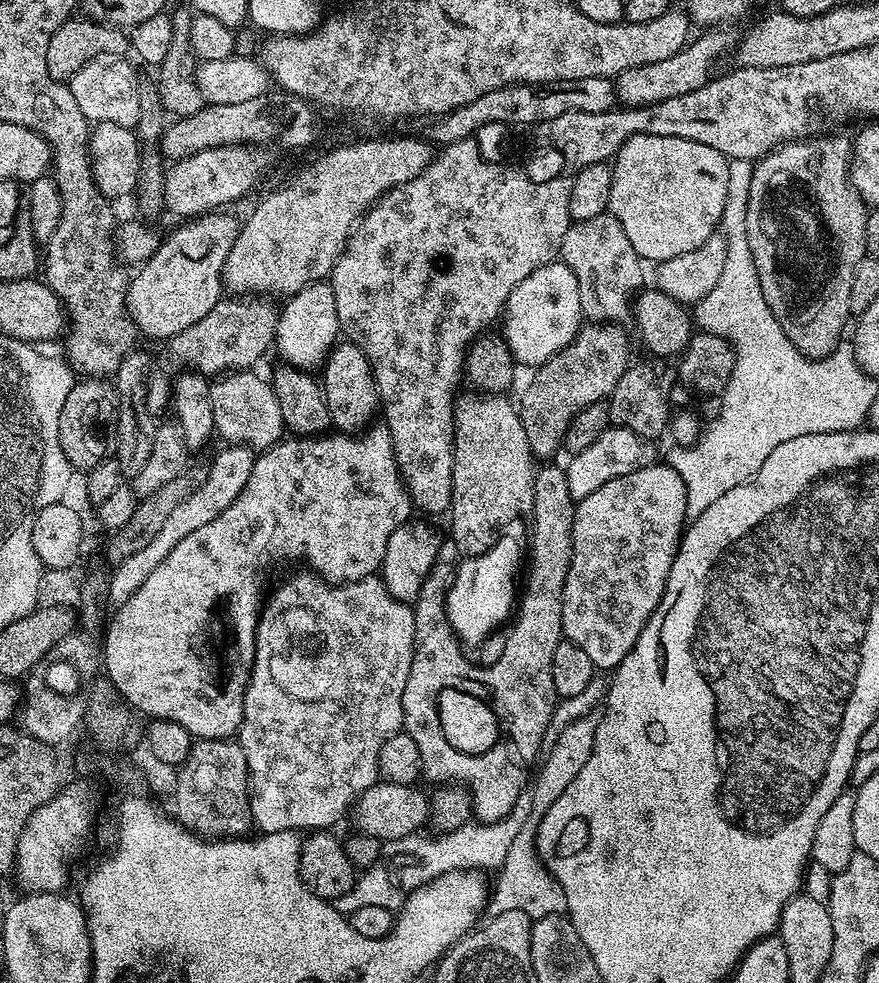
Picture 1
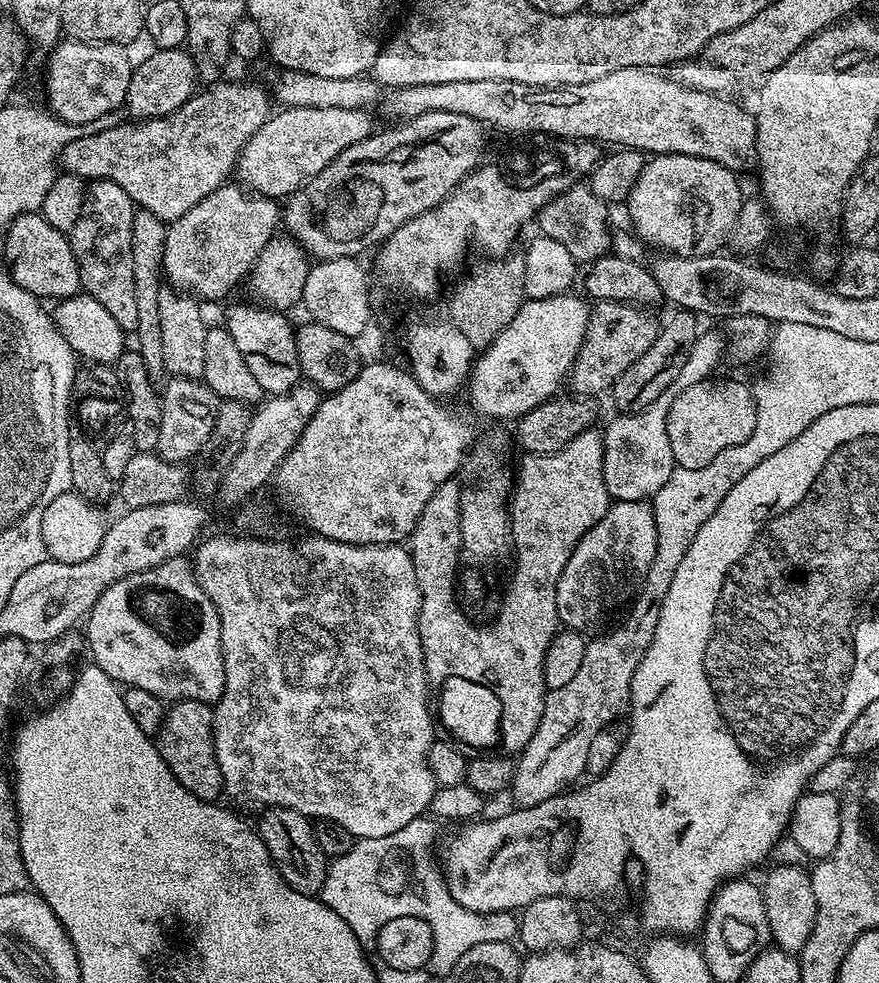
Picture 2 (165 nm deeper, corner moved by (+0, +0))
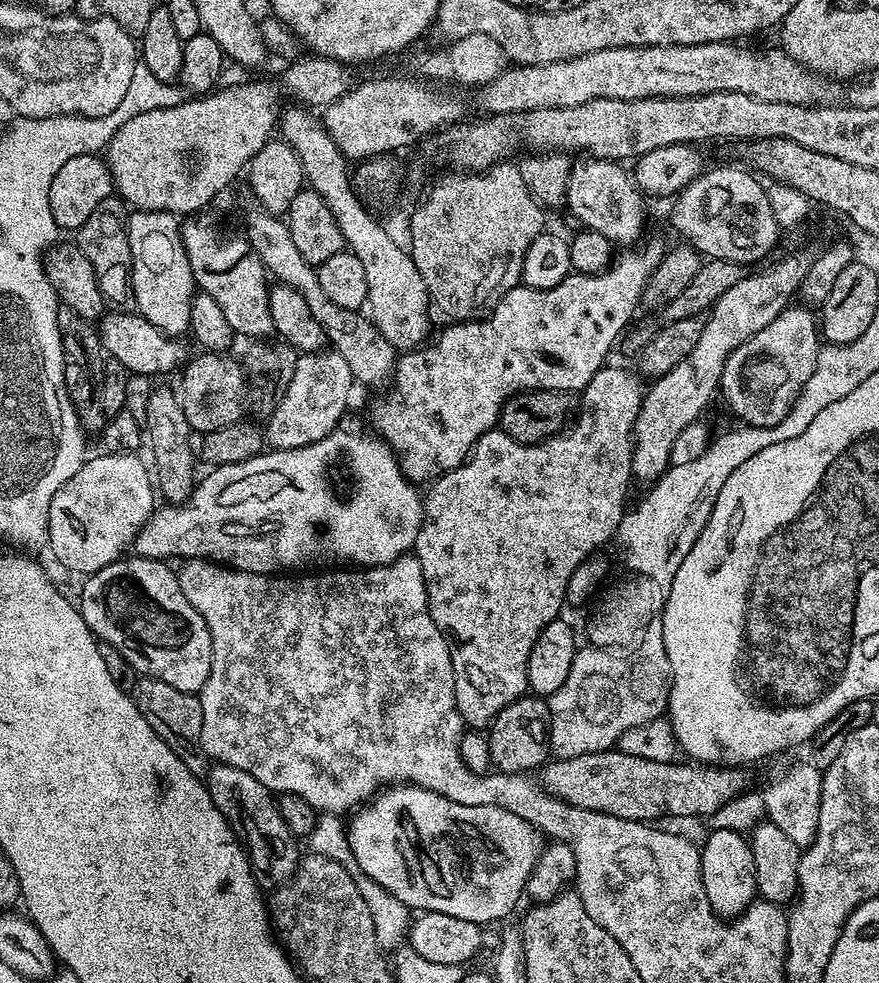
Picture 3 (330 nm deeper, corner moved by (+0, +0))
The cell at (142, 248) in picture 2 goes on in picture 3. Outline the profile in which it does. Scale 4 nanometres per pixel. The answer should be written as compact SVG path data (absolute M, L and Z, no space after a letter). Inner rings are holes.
M153 387L150 402L146 410L146 418L142 421L143 431L146 433L146 444L152 447L151 467L154 469L154 484L159 495L164 496L169 505L185 504L198 483L196 464L198 456L194 451L194 433L190 422L180 404L180 397L168 388Z

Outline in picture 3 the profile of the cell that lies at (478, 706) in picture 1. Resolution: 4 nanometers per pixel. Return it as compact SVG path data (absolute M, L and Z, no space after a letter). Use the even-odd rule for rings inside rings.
M611 366L600 368L594 374L594 378L590 378L587 388L583 389L582 399L578 404L578 415L570 430L565 430L558 436L552 436L549 440L543 440L541 444L523 444L499 430L482 434L476 445L472 447L472 451L468 453L467 460L454 470L445 472L443 476L437 476L431 481L429 488L432 489L423 497L424 521L418 530L414 555L422 566L422 578L426 582L430 618L434 618L434 626L438 626L442 635L448 637L449 641L455 645L452 648L454 694L460 716L469 729L487 729L500 711L529 691L526 666L530 662L530 650L534 642L538 642L540 631L561 615L560 607L565 607L566 604L566 586L570 582L570 574L574 574L577 566L600 550L607 540L611 541L622 522L626 511L624 499L628 496L628 483L633 483L634 480L632 426L636 423L636 416L640 413L646 393L645 385L640 385L641 377L635 371L632 372L627 372L624 368L611 368Z

